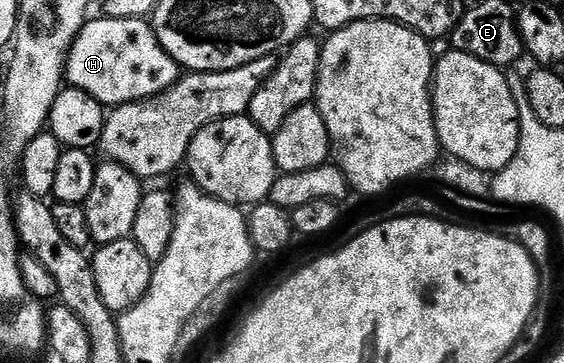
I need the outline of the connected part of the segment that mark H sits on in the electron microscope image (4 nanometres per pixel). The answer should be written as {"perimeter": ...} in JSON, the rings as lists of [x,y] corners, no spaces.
{"perimeter":[[[89,18],[68,50],[67,82],[85,91],[108,109],[121,107],[124,103],[143,103],[145,99],[155,99],[173,90],[182,79],[182,69],[165,53],[164,46],[158,41],[151,22],[142,19]]]}

